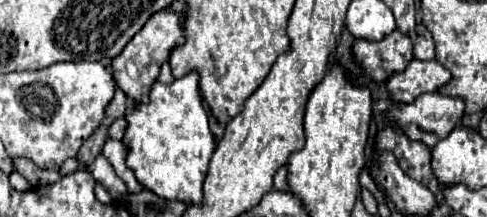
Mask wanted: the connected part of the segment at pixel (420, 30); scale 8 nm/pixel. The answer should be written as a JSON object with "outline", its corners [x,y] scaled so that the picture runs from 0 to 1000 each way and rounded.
{"outline":[[[860,106],[840,171],[848,180],[856,272],[893,272],[893,198],[889,198],[889,171],[873,115]]]}

